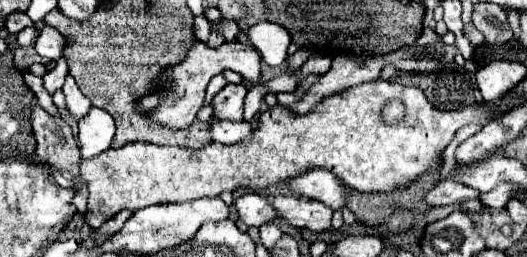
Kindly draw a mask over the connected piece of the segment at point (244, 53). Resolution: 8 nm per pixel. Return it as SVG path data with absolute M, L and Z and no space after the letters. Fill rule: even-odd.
M196 42L194 48L186 54L186 58L178 66L174 66L172 70L164 70L152 82L152 92L162 94L164 102L156 110L150 110L148 116L152 116L160 124L176 128L176 130L186 128L190 122L196 120L196 112L204 104L202 98L204 98L204 92L206 92L206 86L208 86L210 78L224 72L224 70L238 72L244 80L256 84L262 76L262 72L260 72L260 54L256 54L256 50L250 44L242 44L242 42L226 42L218 50L208 48L202 42Z

